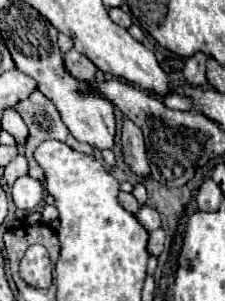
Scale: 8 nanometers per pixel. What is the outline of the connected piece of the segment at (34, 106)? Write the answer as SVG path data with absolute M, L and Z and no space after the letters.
M34 91L28 99L20 101L16 105L16 111L20 113L20 117L24 119L24 123L28 125L28 139L26 139L26 159L30 163L30 177L44 181L44 171L40 169L40 165L34 161L34 151L36 147L46 141L46 139L56 139L62 141L66 145L70 145L72 149L86 153L86 155L94 155L94 149L88 143L80 143L72 137L72 133L68 131L68 127L62 123L58 109L54 107L54 103L44 97L40 91Z

